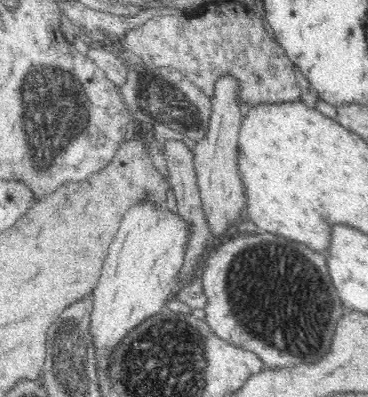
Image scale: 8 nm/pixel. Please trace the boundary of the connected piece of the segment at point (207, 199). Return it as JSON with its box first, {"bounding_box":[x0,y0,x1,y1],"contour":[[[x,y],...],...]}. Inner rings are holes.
{"bounding_box":[193,75,246,240],"contour":[[[231,75],[220,76],[214,89],[208,131],[206,137],[196,142],[193,156],[199,195],[209,223],[211,240],[213,236],[227,236],[229,228],[233,228],[233,224],[239,224],[244,219],[246,205],[237,157],[239,131],[242,125],[239,82]]]}

